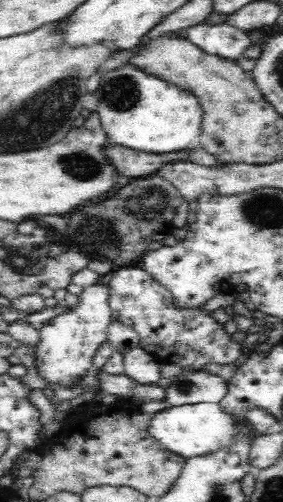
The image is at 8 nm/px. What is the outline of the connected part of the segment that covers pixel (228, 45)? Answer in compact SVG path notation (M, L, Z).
M203 21L189 25L183 30L193 44L213 56L221 56L226 60L239 60L243 57L243 52L252 45L245 31L227 21L219 24L207 24Z

